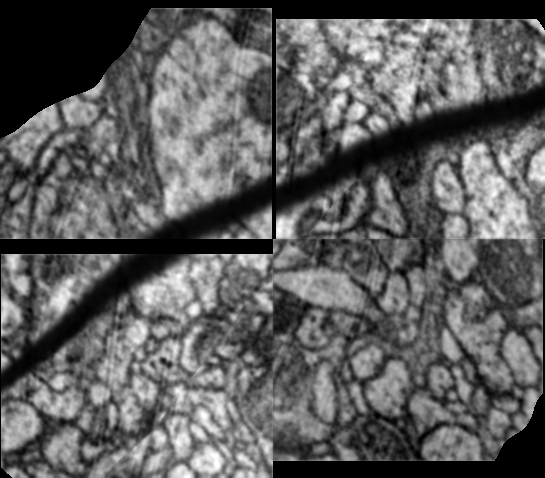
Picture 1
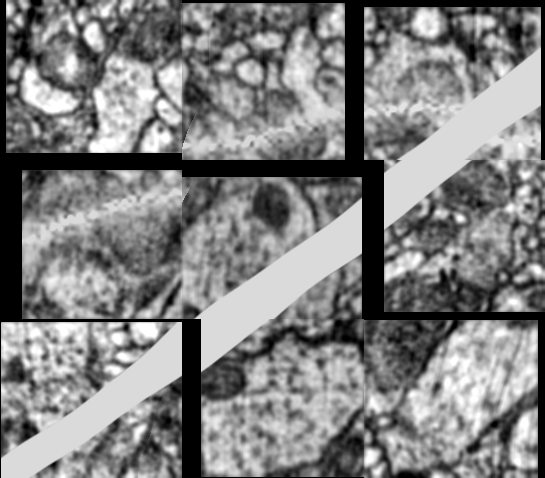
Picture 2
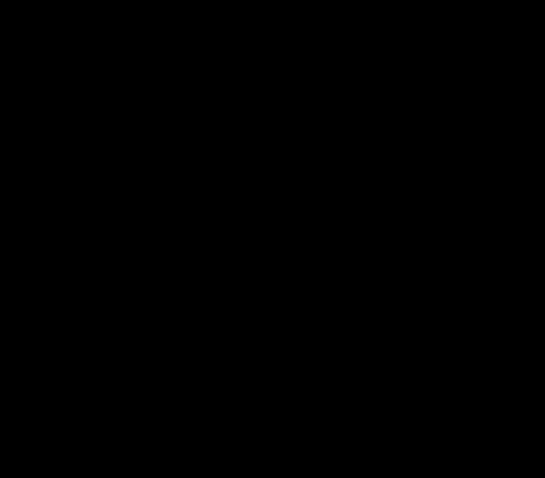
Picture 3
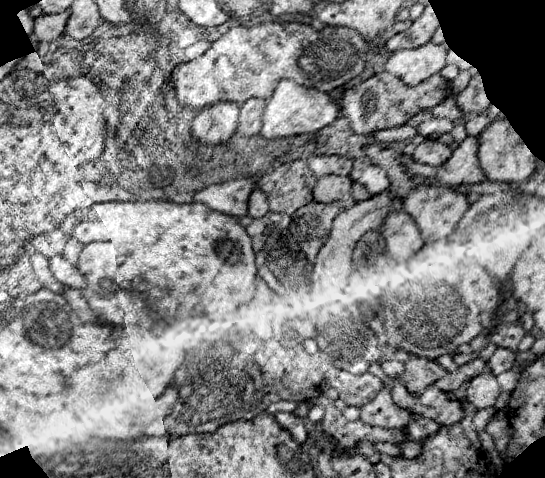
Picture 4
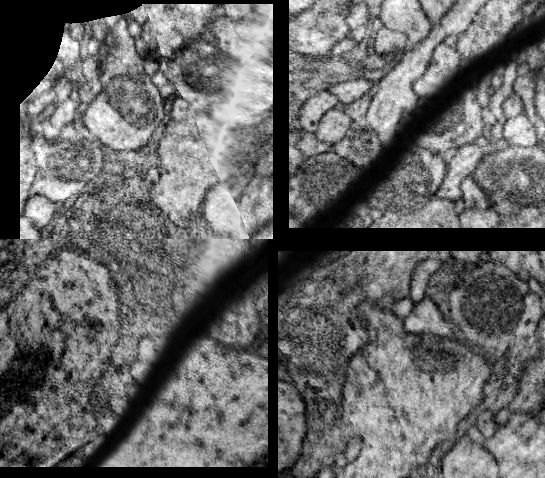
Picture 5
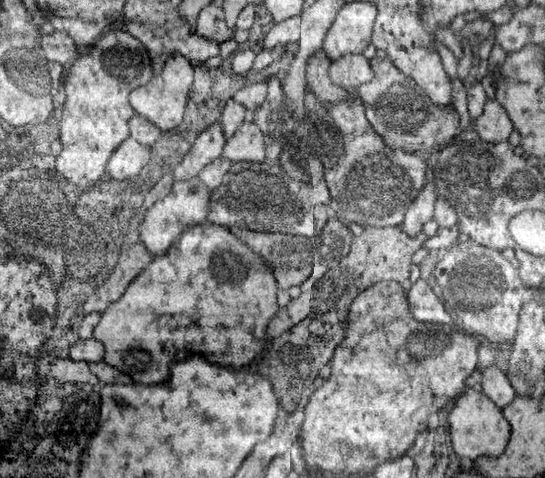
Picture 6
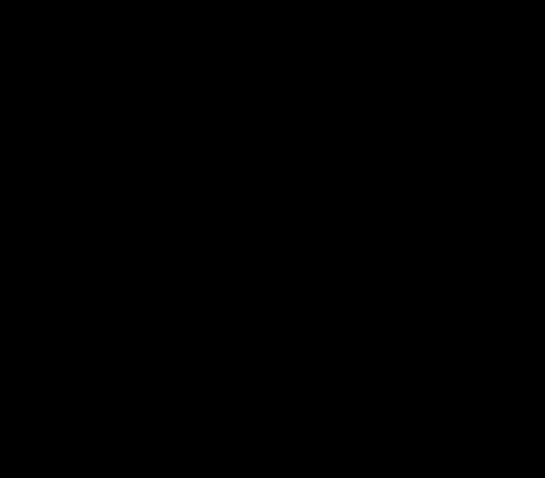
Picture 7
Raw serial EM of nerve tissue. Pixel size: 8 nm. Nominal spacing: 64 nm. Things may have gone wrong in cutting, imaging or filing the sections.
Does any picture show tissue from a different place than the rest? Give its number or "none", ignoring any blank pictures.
none

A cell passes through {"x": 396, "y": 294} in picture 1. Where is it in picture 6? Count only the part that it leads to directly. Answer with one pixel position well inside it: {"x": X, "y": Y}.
{"x": 248, "y": 144}

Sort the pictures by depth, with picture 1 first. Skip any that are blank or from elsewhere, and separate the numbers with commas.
1, 4, 2, 5, 6

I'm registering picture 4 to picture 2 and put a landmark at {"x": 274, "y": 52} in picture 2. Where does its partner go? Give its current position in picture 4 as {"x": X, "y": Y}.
{"x": 361, "y": 188}

